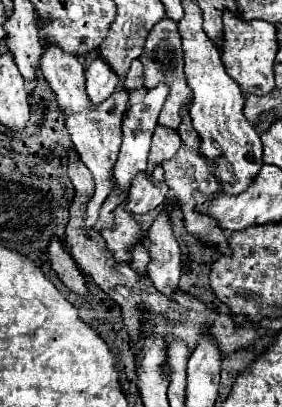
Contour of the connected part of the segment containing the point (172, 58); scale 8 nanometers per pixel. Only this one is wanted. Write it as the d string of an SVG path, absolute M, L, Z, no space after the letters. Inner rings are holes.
M162 18L148 34L146 38L146 46L144 46L144 54L140 56L140 62L144 64L144 88L150 90L158 84L168 84L170 94L160 110L160 114L164 114L164 118L158 118L158 124L168 126L168 128L178 128L178 122L182 116L182 108L190 108L190 86L186 86L186 76L182 74L182 40L178 34L178 26L170 20L170 18ZM176 116L176 118L170 118Z

